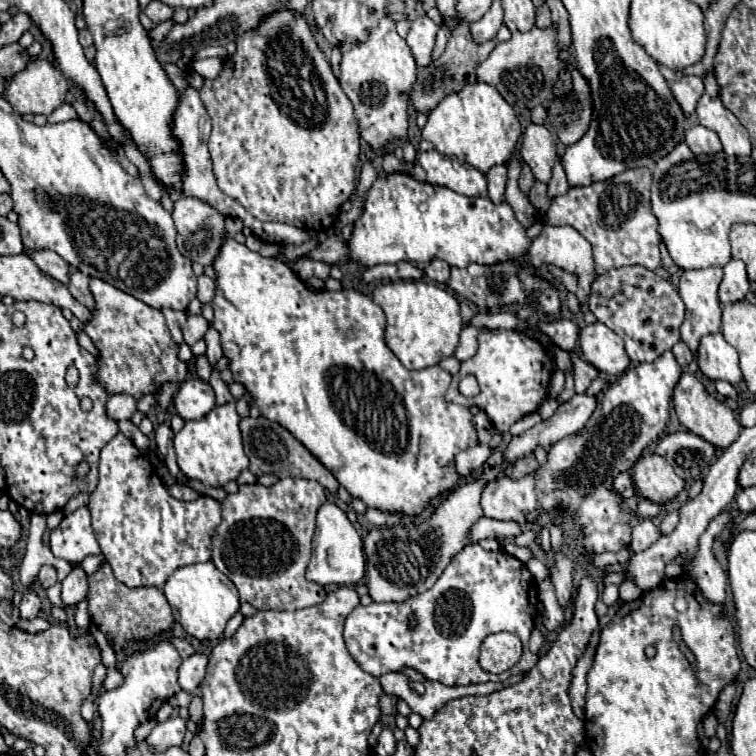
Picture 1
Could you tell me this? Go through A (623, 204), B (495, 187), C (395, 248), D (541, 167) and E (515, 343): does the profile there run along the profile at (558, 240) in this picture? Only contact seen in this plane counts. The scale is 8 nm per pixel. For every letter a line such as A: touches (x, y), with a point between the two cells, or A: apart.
A: touches (582, 236)
B: apart
C: touches (529, 248)
D: apart
E: apart

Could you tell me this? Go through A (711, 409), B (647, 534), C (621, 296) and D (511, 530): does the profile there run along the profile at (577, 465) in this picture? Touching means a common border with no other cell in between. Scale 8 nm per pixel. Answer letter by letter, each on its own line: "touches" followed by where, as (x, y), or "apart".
A: touches (676, 384)
B: touches (631, 533)
C: touches (654, 359)
D: touches (504, 519)

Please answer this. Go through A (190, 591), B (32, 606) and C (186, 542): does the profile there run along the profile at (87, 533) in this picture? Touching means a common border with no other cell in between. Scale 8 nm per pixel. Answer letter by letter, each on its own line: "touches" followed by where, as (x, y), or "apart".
A: apart
B: apart
C: touches (92, 528)

